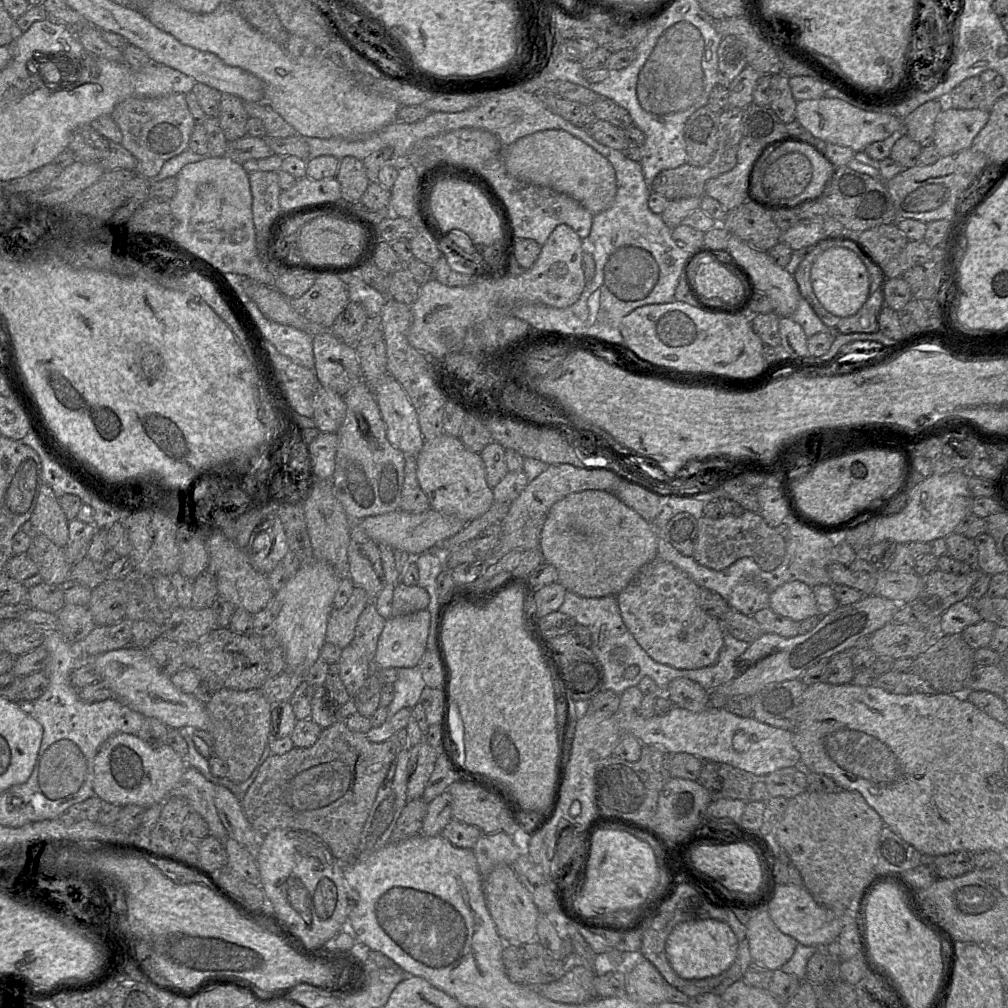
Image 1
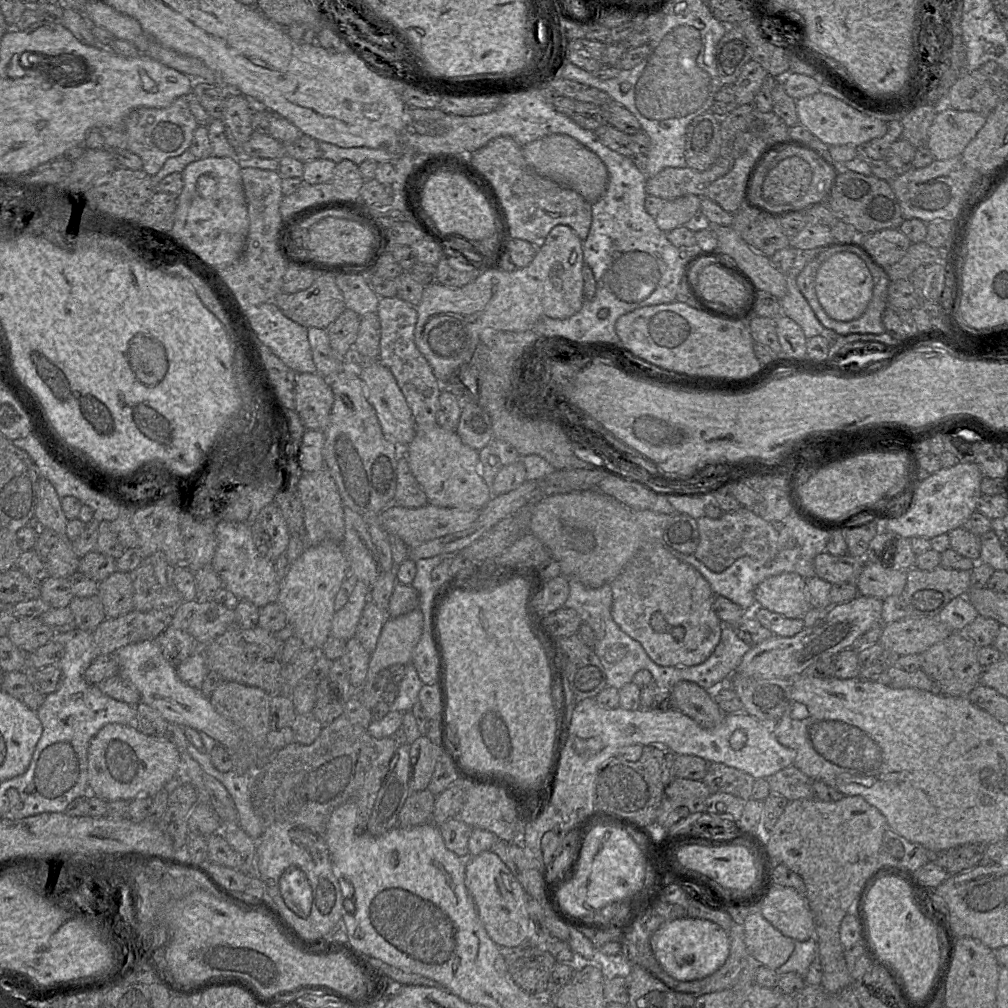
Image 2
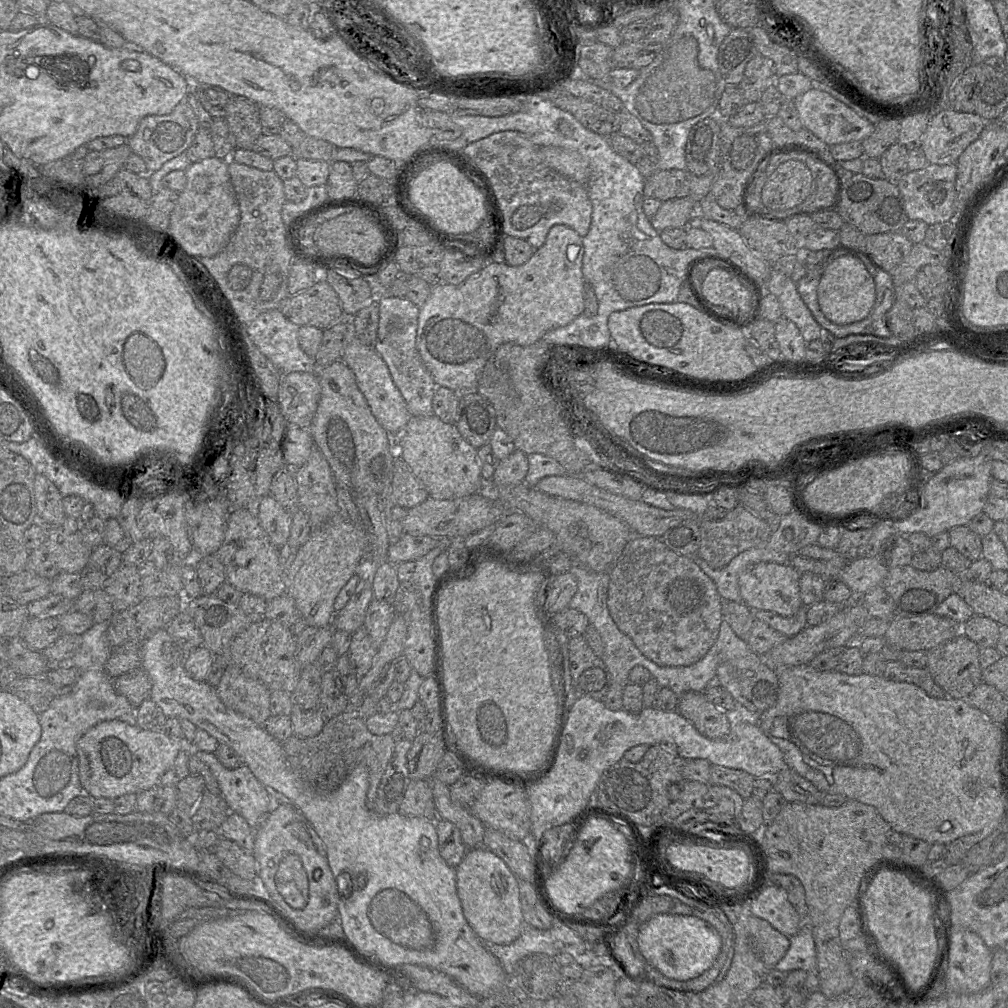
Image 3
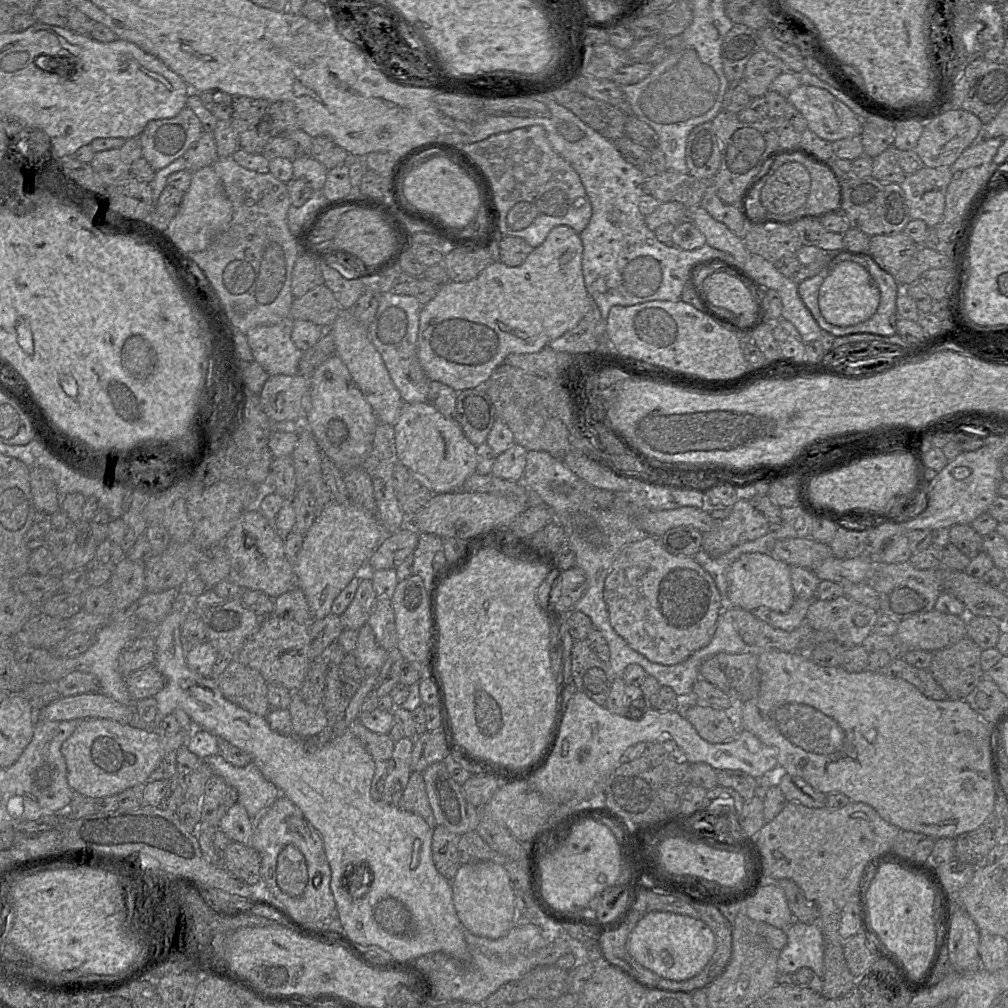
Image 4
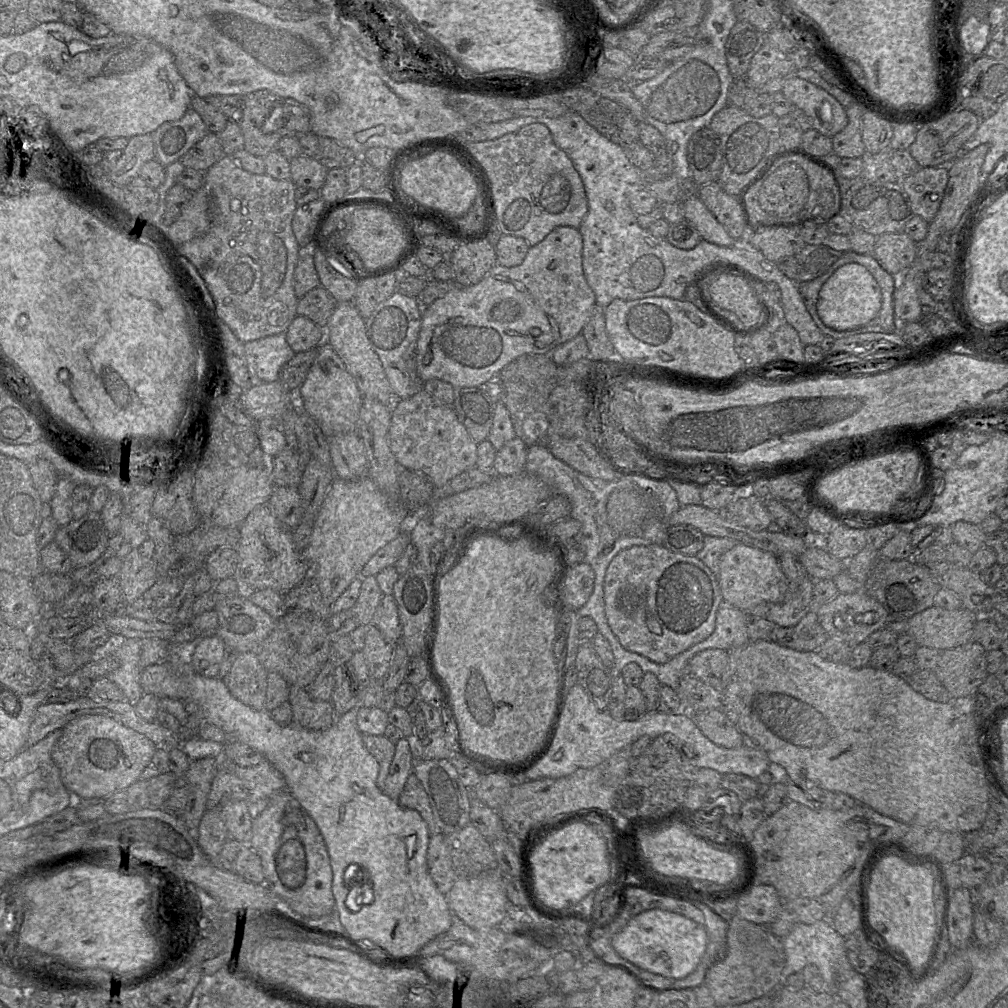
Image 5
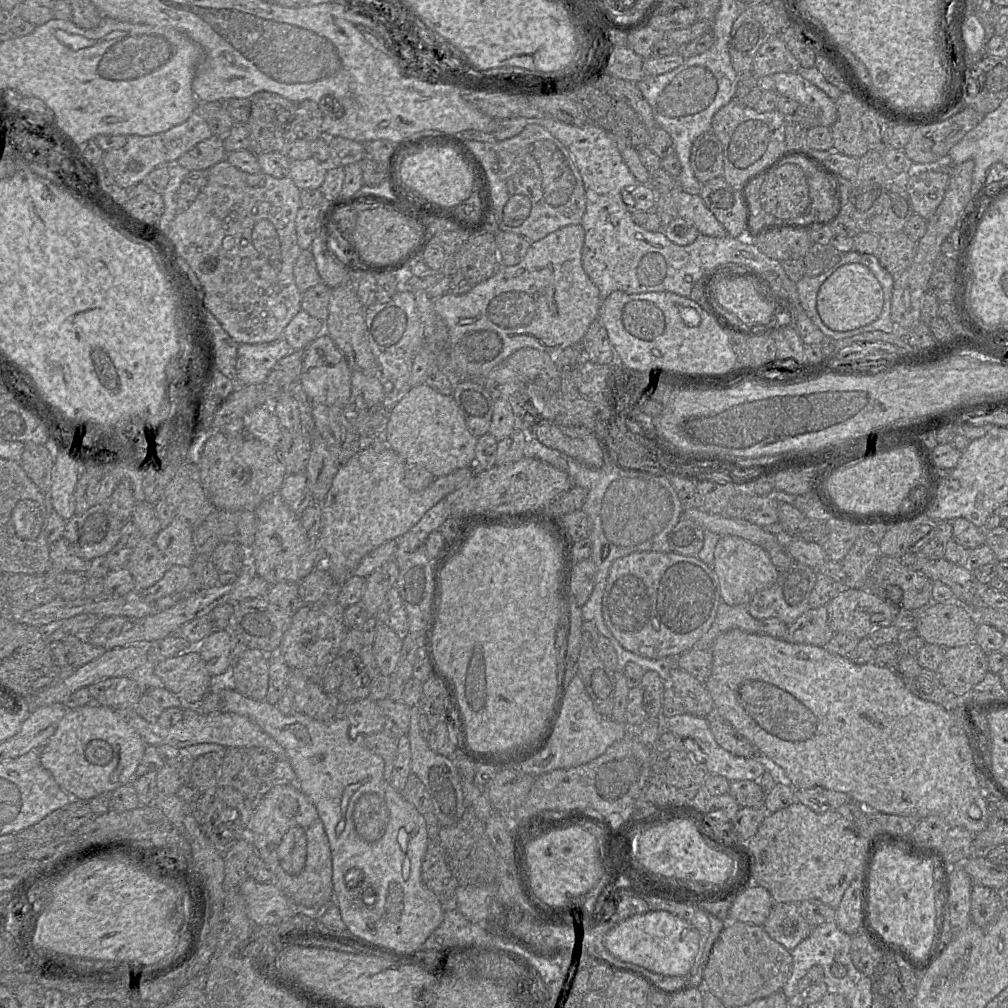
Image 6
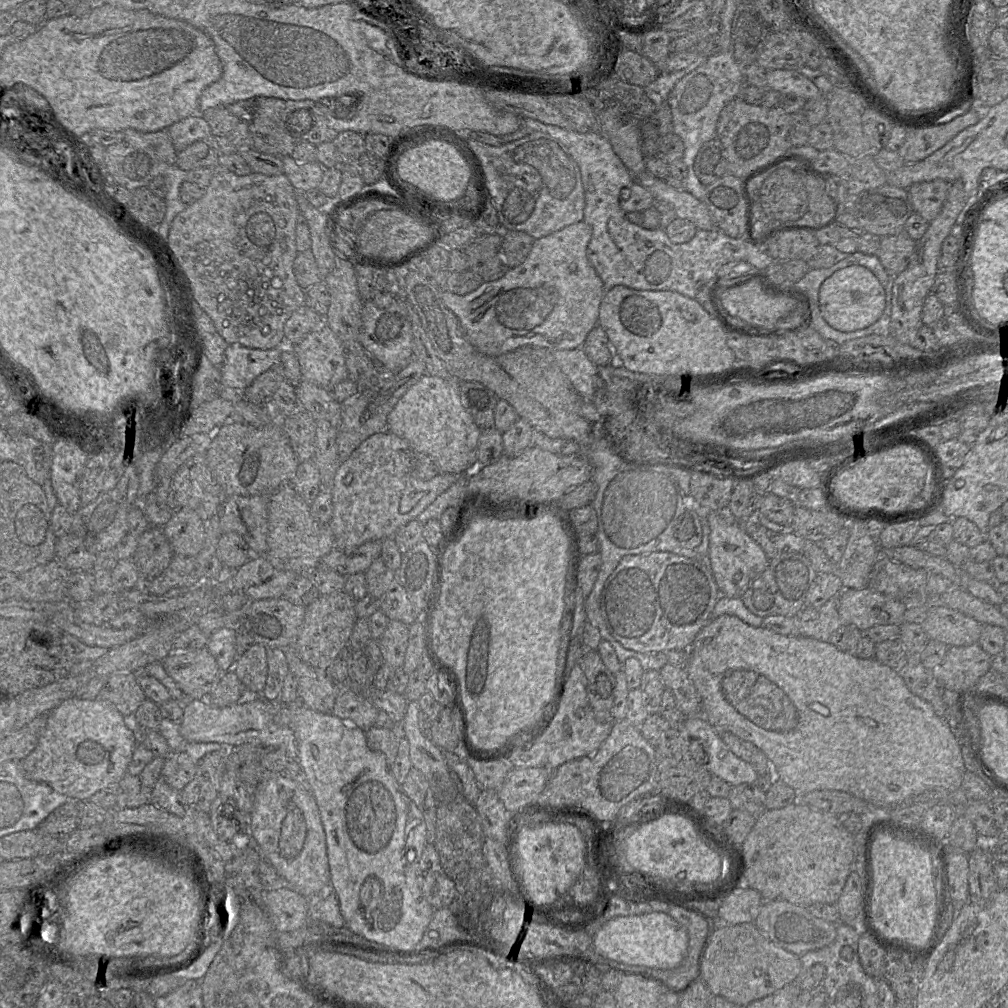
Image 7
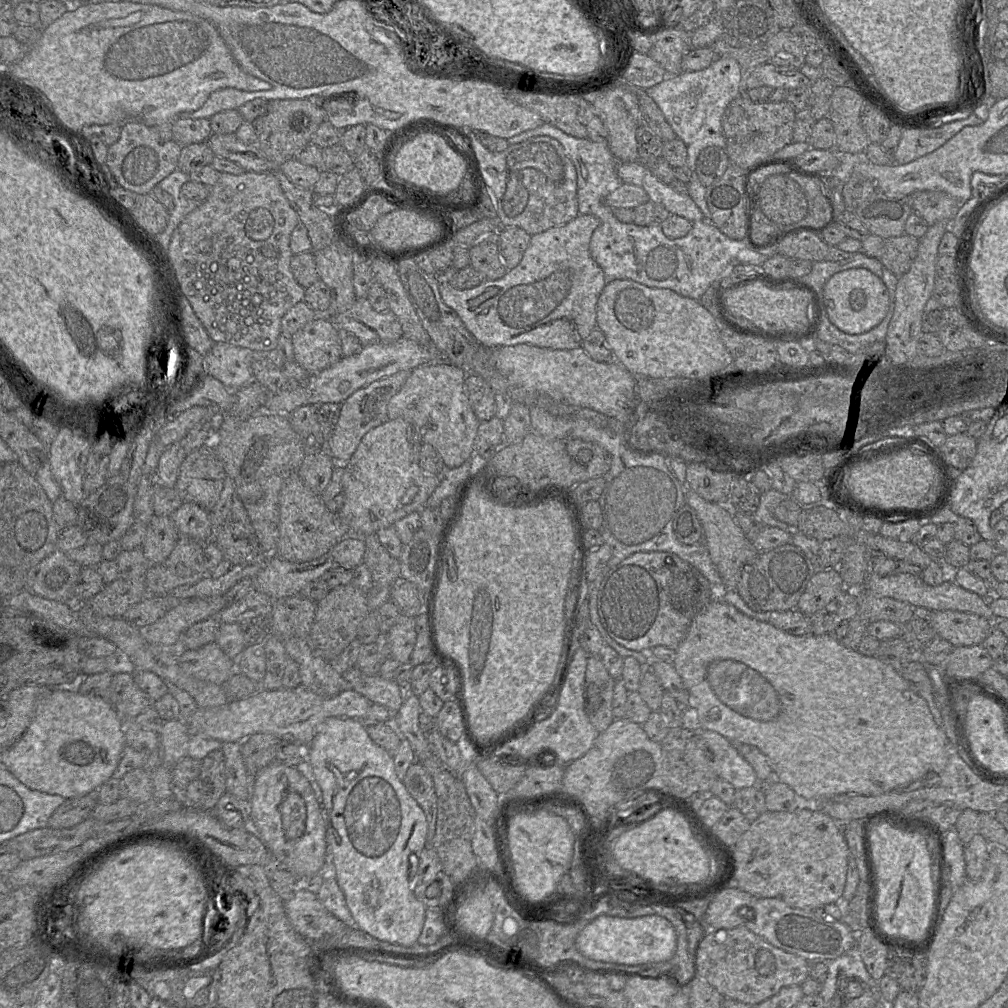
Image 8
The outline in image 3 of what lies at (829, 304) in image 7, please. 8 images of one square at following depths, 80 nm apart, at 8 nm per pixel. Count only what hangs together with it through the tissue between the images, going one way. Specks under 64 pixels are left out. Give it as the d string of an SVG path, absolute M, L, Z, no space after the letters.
M852 254L827 258L827 265L818 284L817 297L822 313L834 324L847 325L866 318L876 301L875 282L867 263Z

